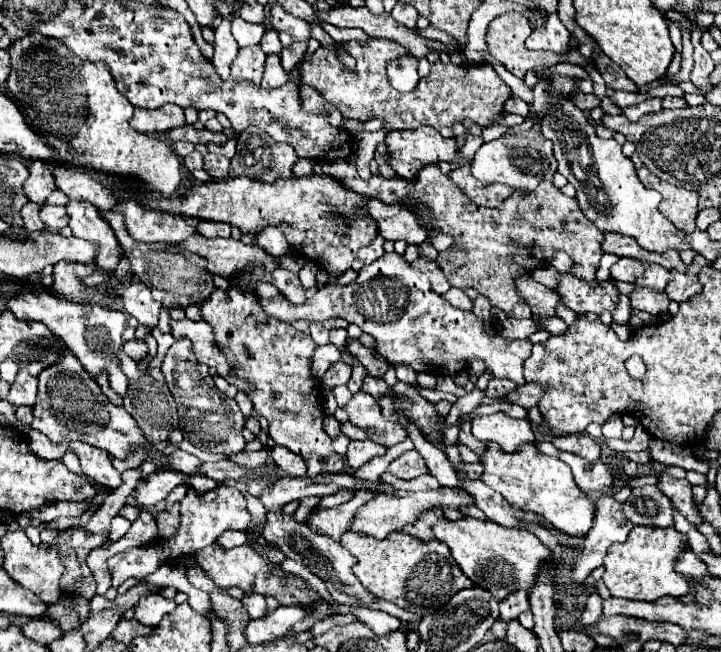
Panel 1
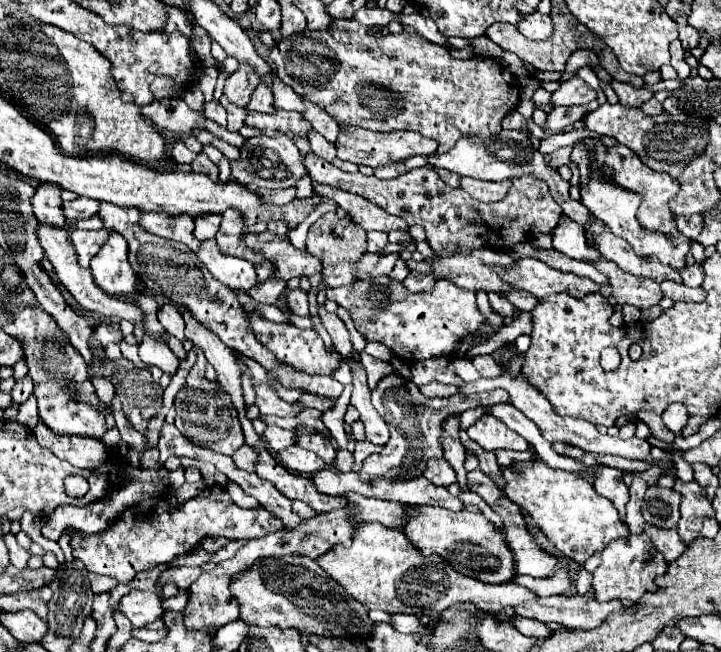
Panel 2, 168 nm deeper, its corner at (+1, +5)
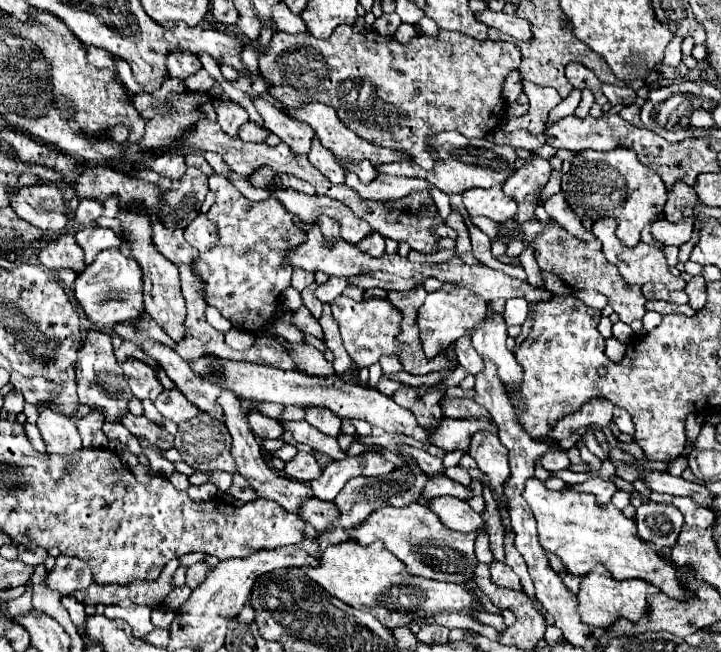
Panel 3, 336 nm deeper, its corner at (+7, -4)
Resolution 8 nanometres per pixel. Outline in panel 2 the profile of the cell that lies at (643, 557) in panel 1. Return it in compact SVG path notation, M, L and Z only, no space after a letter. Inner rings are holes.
M640 533L640 535L630 535L628 539L616 539L610 541L608 547L602 551L600 559L600 567L592 573L592 589L596 591L594 597L596 601L612 601L612 599L618 599L622 605L626 607L632 607L646 591L650 589L656 589L656 583L654 583L654 577L656 575L664 575L666 573L666 563L658 565L657 555L652 555L650 550L653 547L650 537L646 537L646 533Z

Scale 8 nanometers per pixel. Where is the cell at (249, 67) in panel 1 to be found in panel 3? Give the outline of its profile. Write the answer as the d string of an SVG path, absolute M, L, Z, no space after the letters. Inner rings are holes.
M224 98L218 100L216 114L218 114L218 126L220 126L228 136L236 136L240 124L244 124L244 122L248 120L246 108L242 108L242 106L236 104L236 102L224 100Z

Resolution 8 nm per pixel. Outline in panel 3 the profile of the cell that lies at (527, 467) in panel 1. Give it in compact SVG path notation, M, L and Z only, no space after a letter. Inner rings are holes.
M528 478L522 496L530 504L532 514L538 522L538 538L542 548L550 554L560 556L570 574L584 576L594 568L596 562L602 562L616 580L640 578L654 584L670 598L692 596L692 592L680 586L674 564L664 560L652 546L640 540L640 536L636 534L636 524L626 518L614 504L600 506L596 498L592 498L592 494L582 494L572 488L550 490L540 478Z

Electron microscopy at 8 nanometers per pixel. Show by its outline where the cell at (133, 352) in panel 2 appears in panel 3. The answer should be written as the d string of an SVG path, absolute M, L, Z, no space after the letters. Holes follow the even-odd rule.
M126 358L122 362L122 370L124 370L124 378L128 386L132 388L132 394L138 400L144 400L144 398L156 400L156 396L162 392L162 384L148 364L136 358Z

